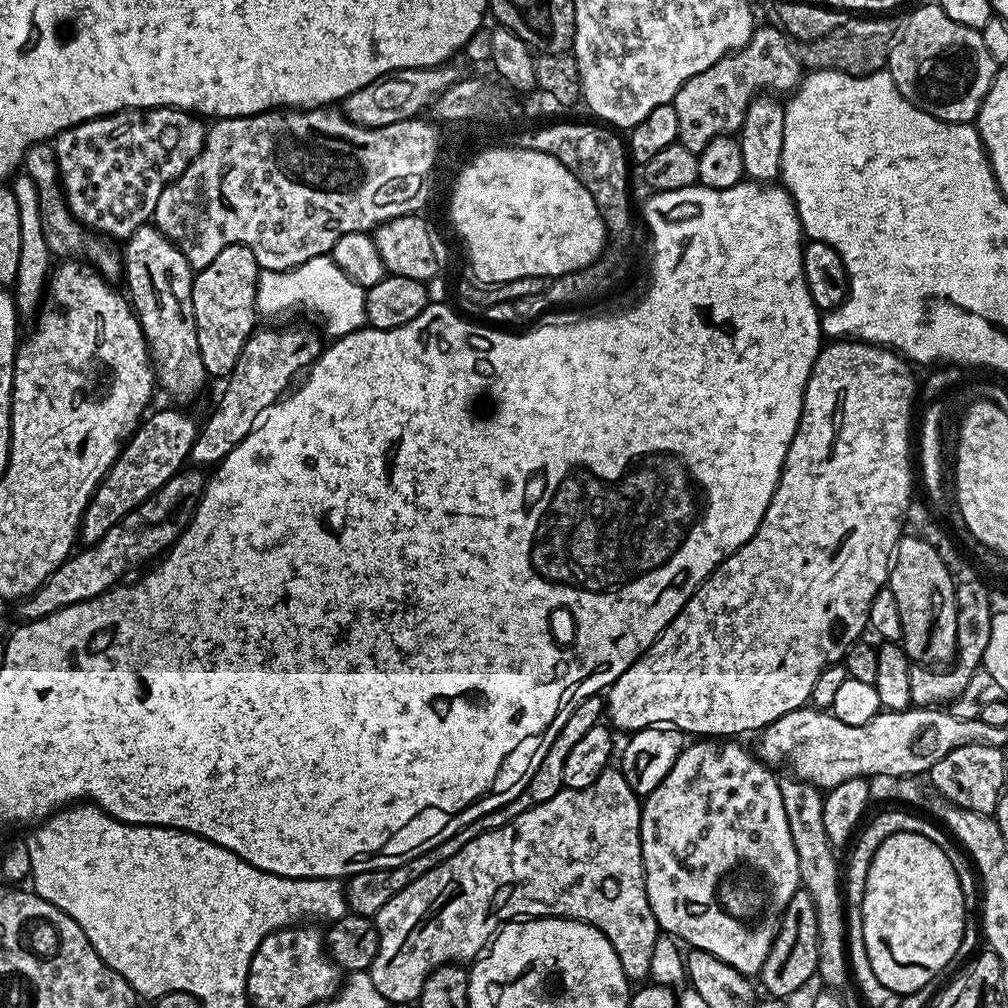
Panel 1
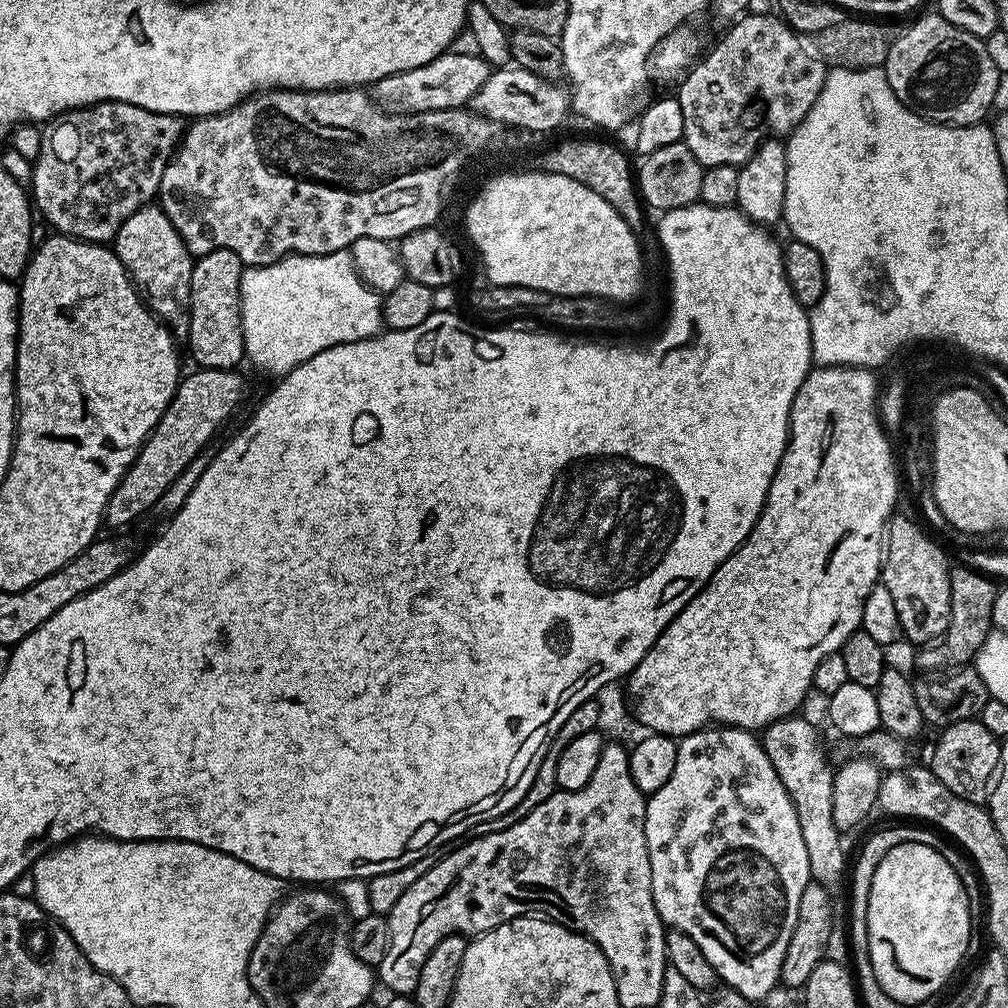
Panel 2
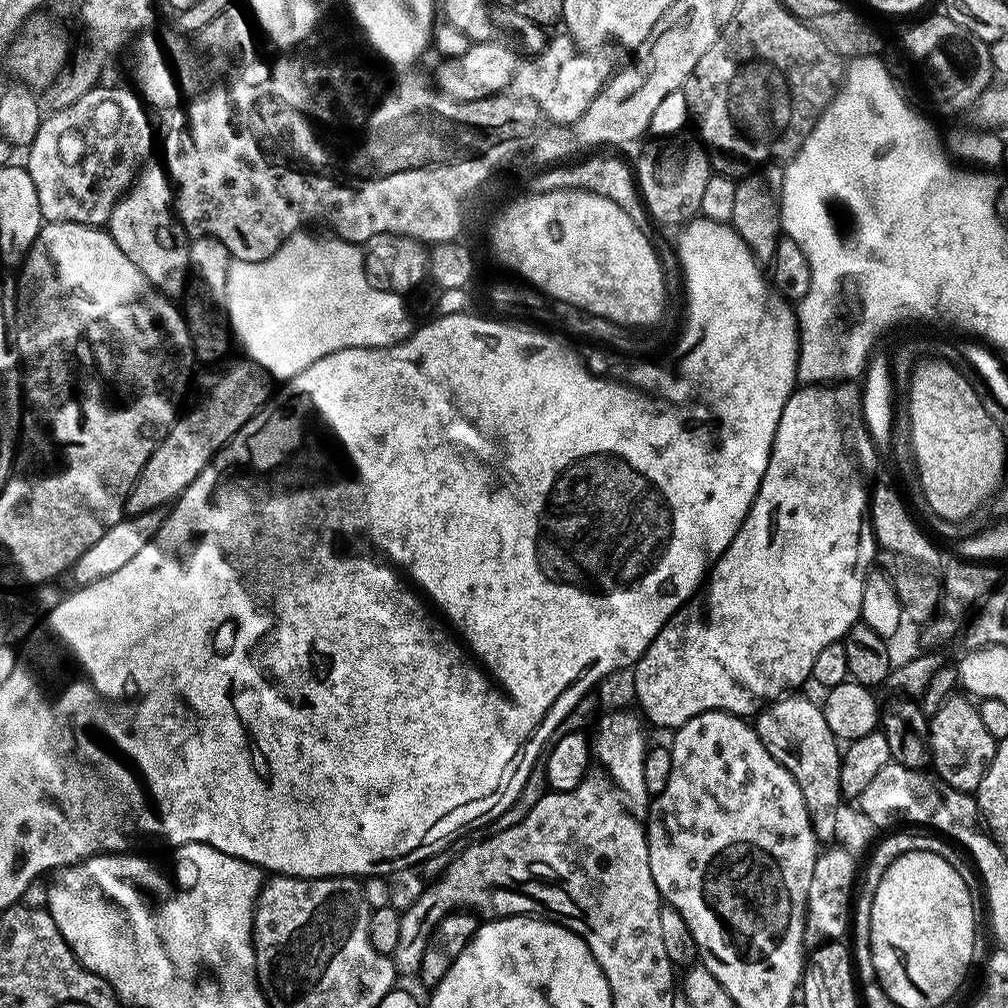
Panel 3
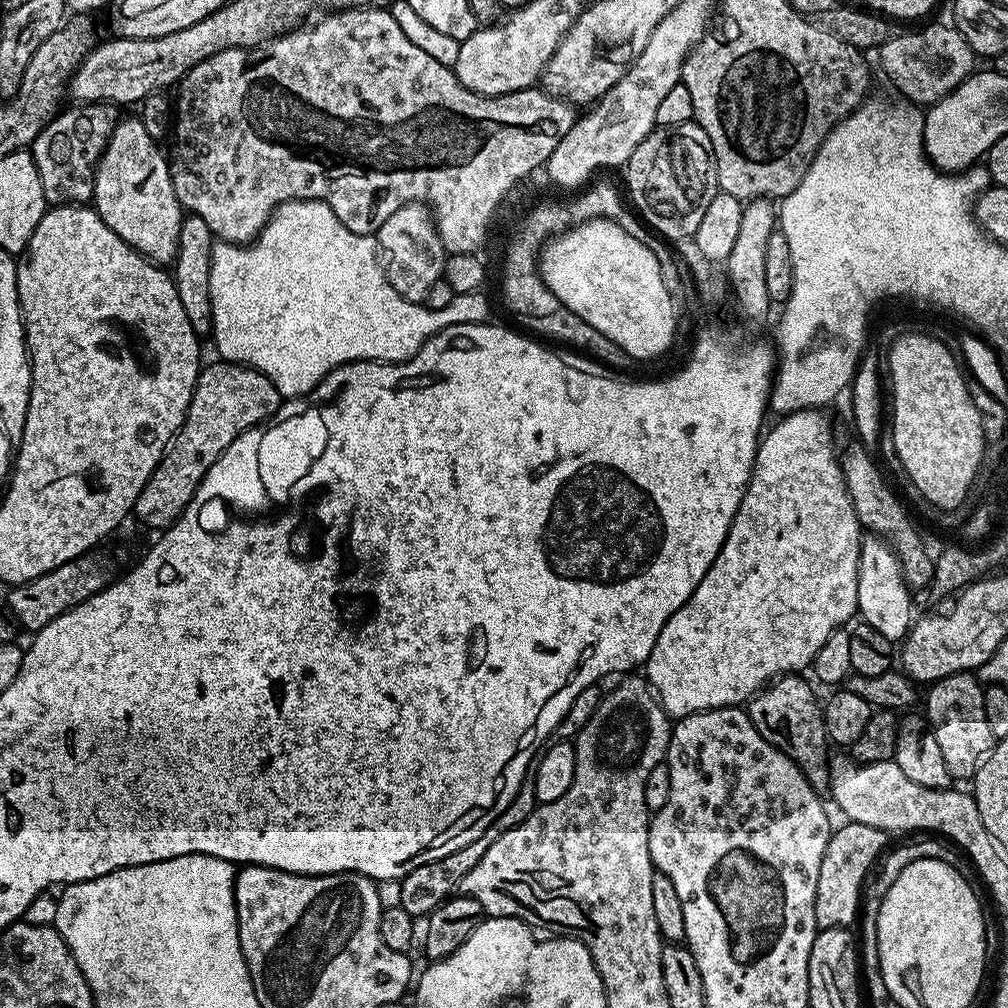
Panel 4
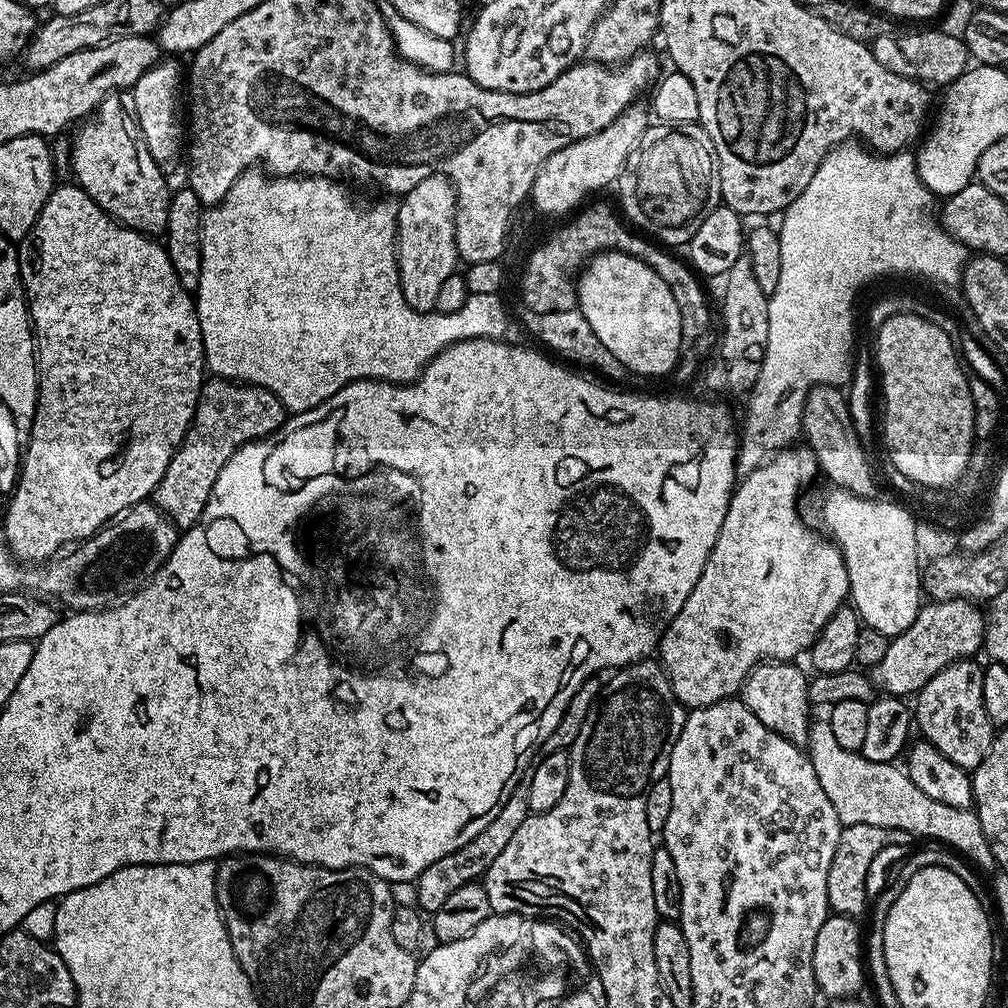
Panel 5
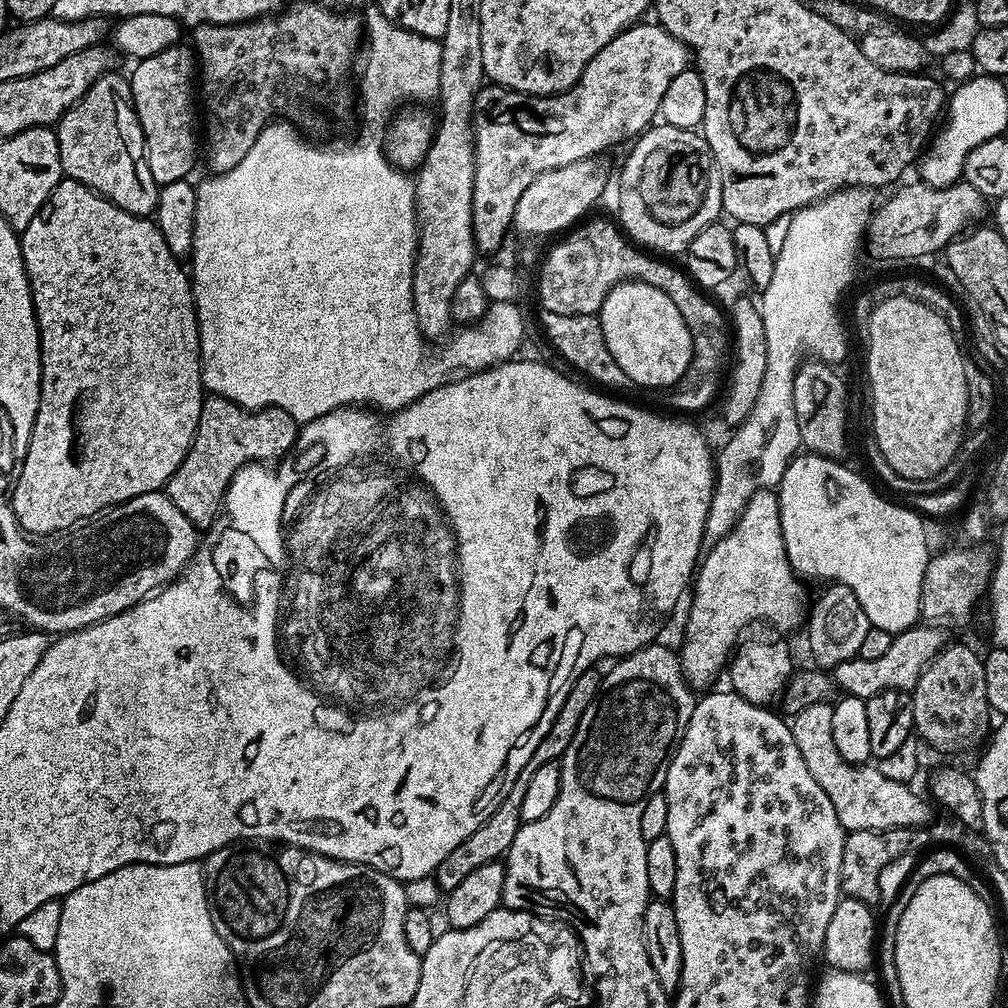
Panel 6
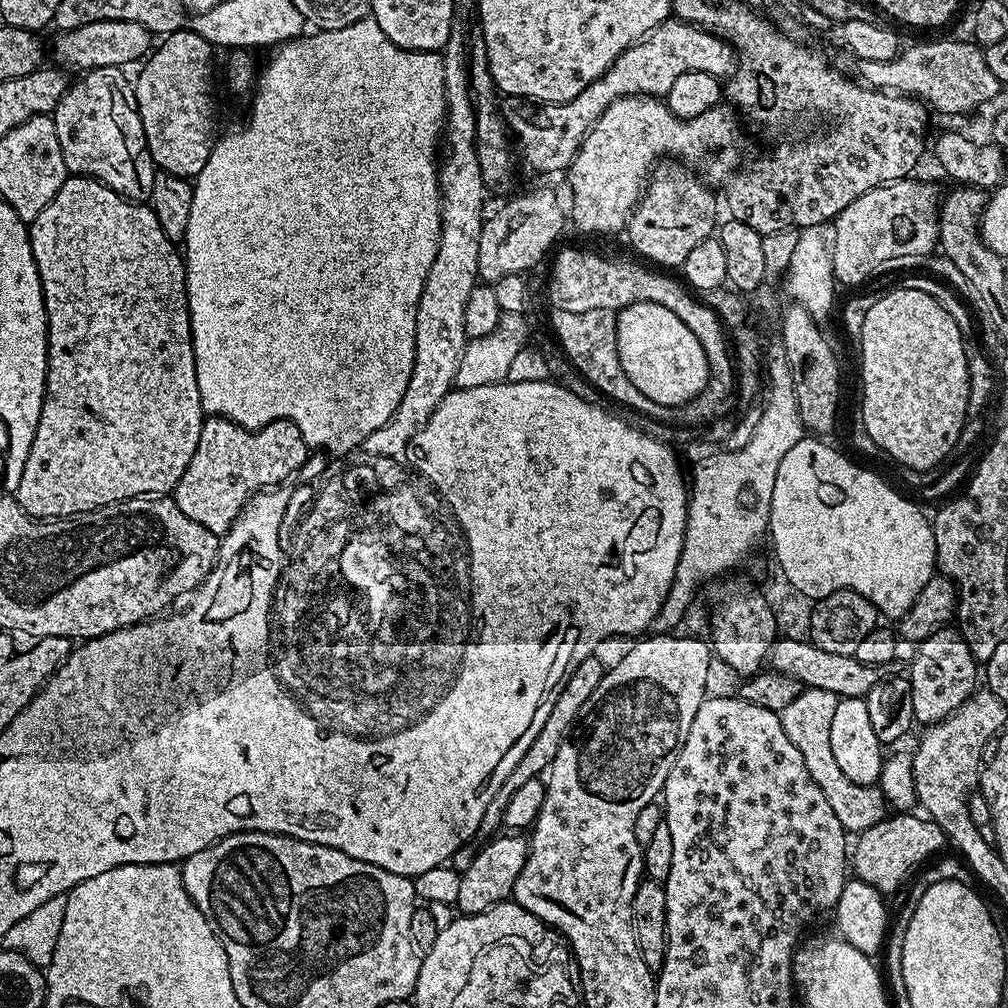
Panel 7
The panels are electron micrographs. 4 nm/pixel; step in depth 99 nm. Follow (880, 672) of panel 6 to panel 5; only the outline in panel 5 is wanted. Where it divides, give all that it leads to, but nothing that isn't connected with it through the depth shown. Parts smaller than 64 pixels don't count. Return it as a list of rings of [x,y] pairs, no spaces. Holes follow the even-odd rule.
[[[968,598],[925,603],[921,607],[920,613],[914,618],[914,622],[910,622],[910,626],[906,626],[906,630],[902,630],[902,634],[889,639],[888,649],[882,657],[882,662],[878,662],[870,669],[872,683],[881,693],[908,698],[908,695],[911,697],[913,694],[919,693],[920,688],[926,686],[926,682],[930,682],[930,678],[934,678],[934,674],[938,674],[940,670],[946,670],[946,666],[950,666],[956,660],[975,657],[977,655],[975,652],[979,648],[981,651],[985,647],[986,616],[985,613],[984,616],[980,613],[980,607],[979,603]]]

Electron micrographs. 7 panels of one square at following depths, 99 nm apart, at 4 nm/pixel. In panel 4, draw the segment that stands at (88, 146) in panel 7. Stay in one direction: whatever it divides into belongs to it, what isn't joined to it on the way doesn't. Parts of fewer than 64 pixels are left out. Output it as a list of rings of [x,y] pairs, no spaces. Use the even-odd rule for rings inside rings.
[[[121,119],[113,130],[100,161],[96,164],[96,170],[92,178],[91,203],[99,214],[100,220],[122,238],[134,250],[152,261],[153,264],[168,266],[173,263],[178,254],[178,238],[180,237],[180,221],[182,209],[178,198],[174,194],[172,185],[172,169],[167,155],[160,153],[157,141],[149,134],[143,119]]]

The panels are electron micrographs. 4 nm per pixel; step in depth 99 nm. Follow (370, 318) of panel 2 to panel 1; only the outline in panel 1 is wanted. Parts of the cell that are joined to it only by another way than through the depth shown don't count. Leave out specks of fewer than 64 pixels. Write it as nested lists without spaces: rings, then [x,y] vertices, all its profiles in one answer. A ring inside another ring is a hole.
[[[331,255],[310,258],[310,262],[302,262],[302,266],[291,268],[285,272],[261,271],[256,287],[256,310],[261,317],[284,316],[287,312],[296,312],[301,308],[304,312],[313,312],[320,316],[320,324],[329,332],[329,337],[339,338],[356,332],[359,328],[365,327],[366,306],[364,305],[365,288],[358,286],[347,276],[335,262]]]

